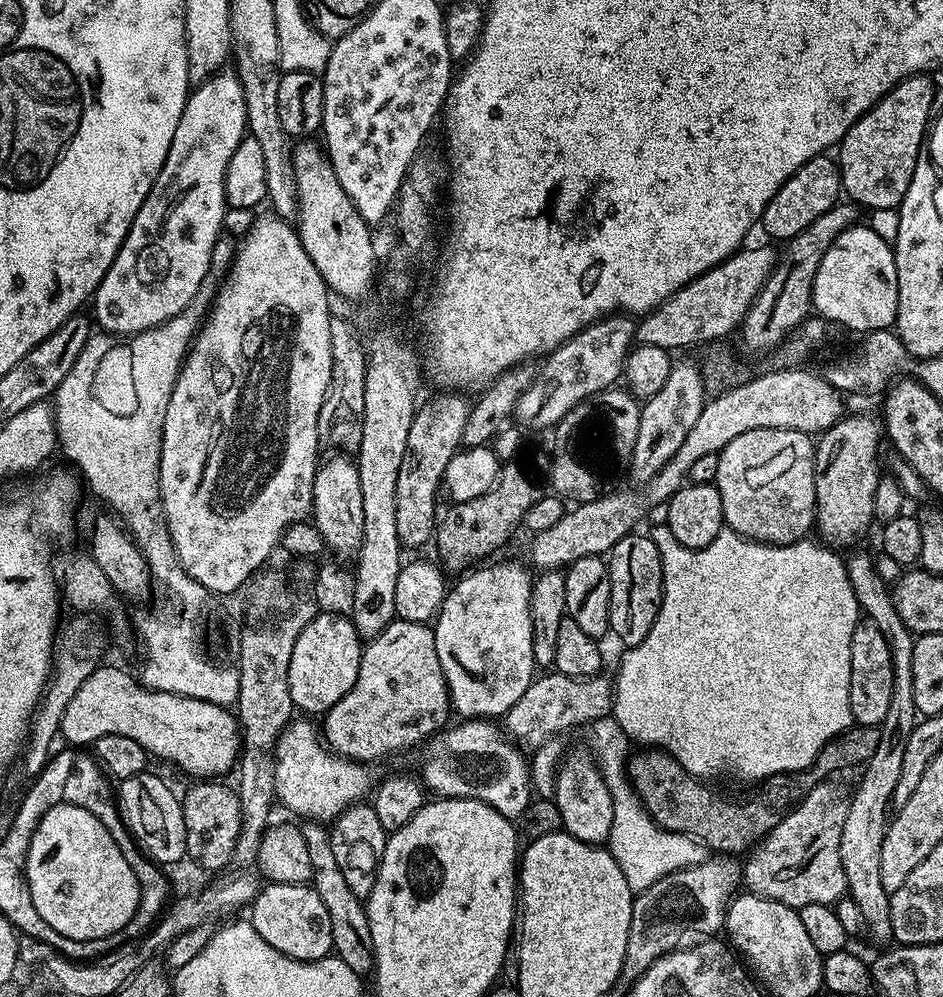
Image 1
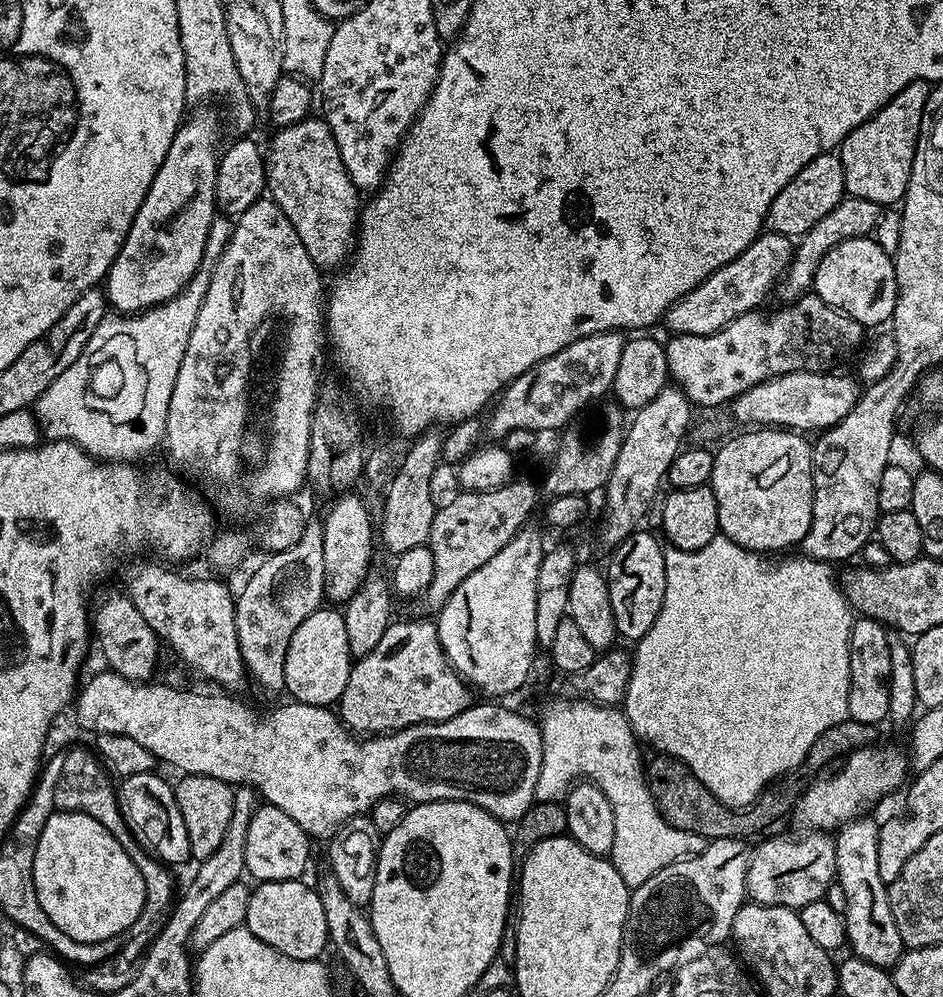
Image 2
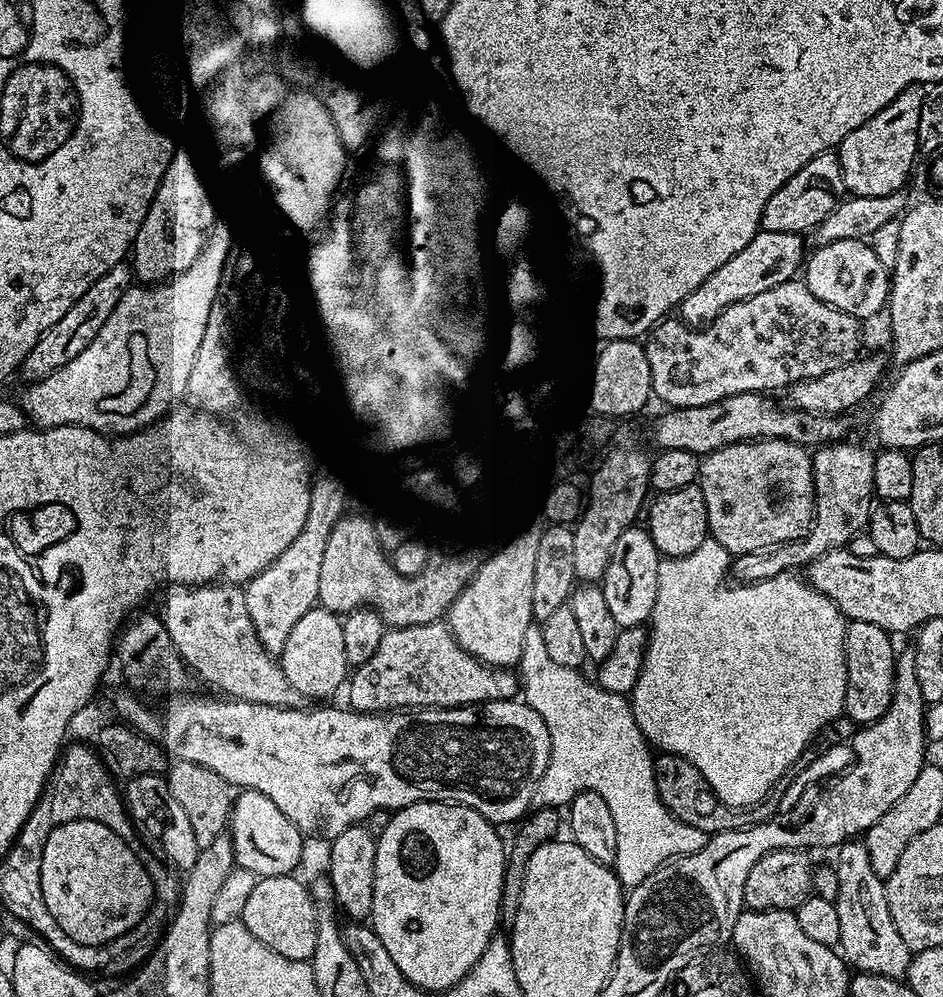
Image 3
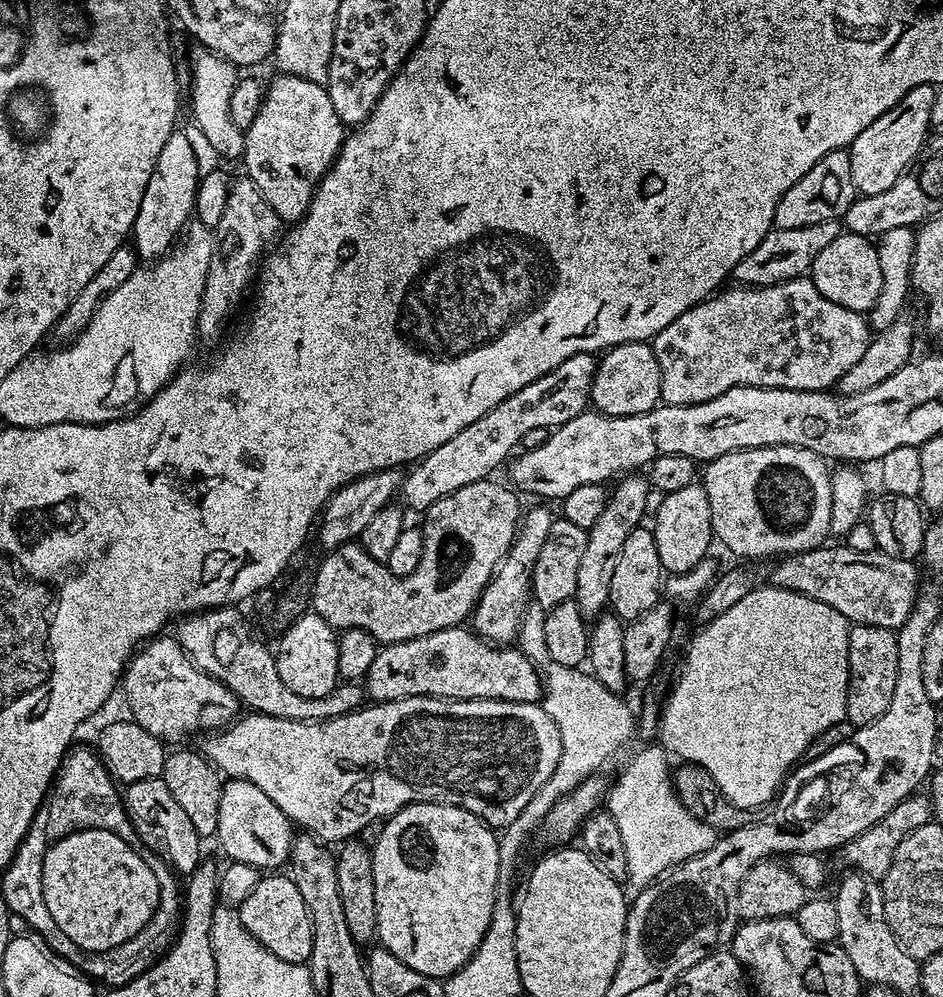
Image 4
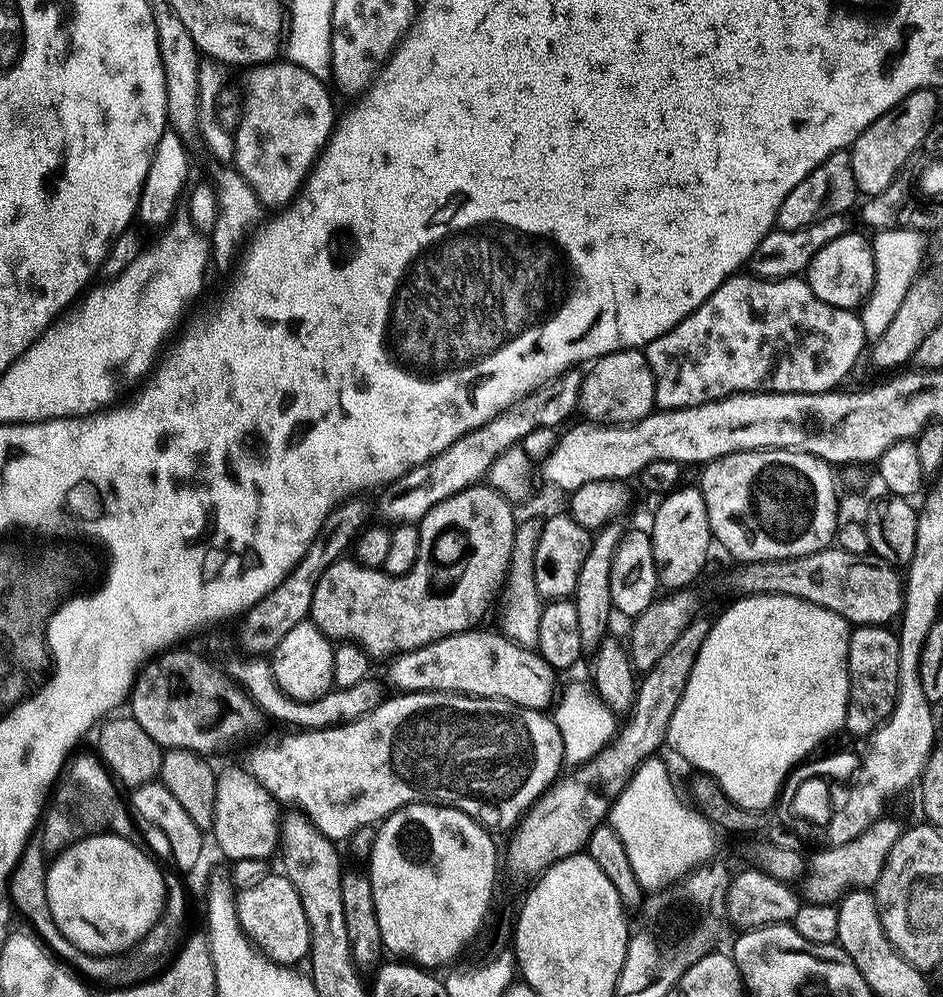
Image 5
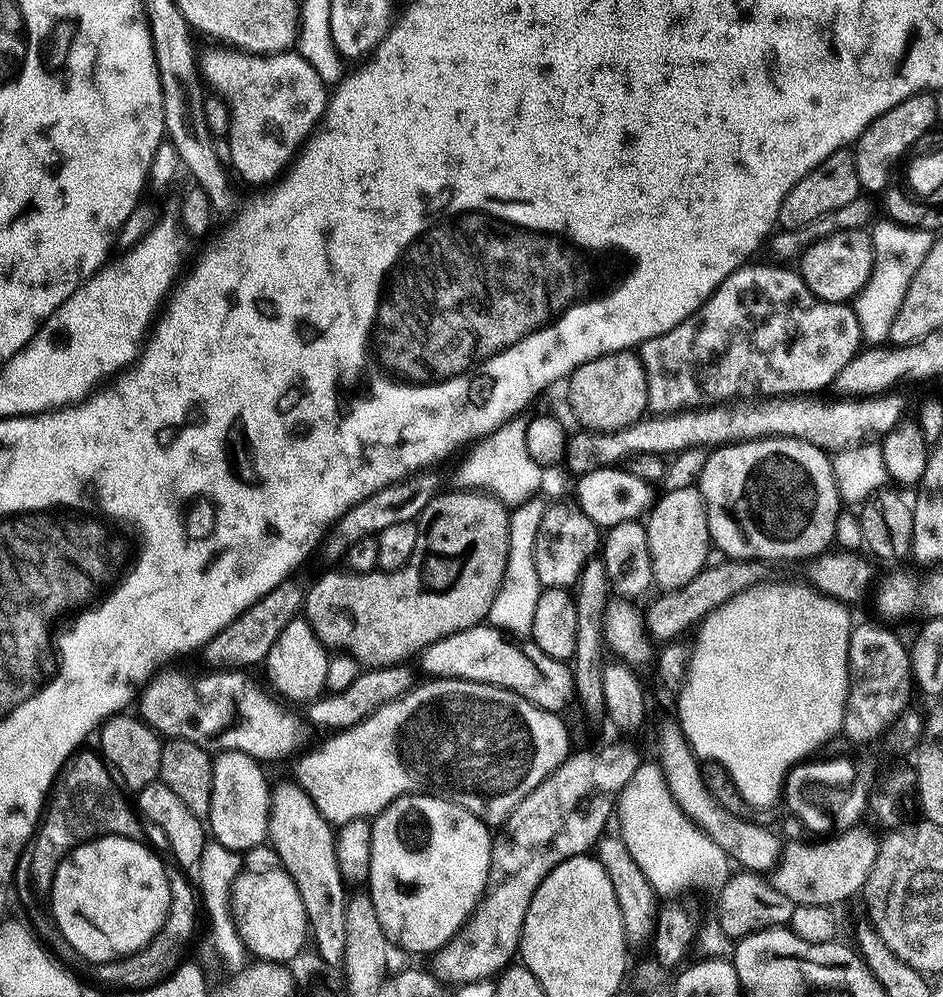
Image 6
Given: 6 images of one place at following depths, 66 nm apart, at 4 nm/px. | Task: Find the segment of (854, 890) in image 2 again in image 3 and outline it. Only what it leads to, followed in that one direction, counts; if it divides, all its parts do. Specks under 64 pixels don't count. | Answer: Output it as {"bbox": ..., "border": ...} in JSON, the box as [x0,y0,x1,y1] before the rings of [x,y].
{"bbox":[834,839,914,980],"border":[[[859,839],[850,840],[835,849],[834,856],[838,878],[836,909],[840,925],[839,951],[856,972],[904,980],[914,954],[906,946],[906,942],[902,942],[898,926],[894,926],[894,918],[890,918],[884,881],[873,873],[874,866],[870,866],[868,847]]]}

